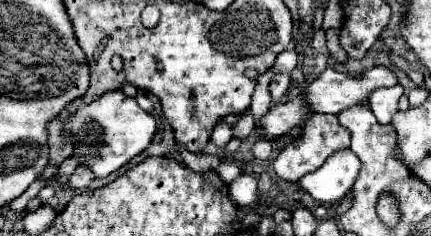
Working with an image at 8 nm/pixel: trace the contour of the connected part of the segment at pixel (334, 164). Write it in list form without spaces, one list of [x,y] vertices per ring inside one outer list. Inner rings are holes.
[[[345,148],[331,154],[317,172],[307,174],[299,180],[299,184],[323,204],[339,204],[353,188],[359,168],[359,158],[349,148]]]

